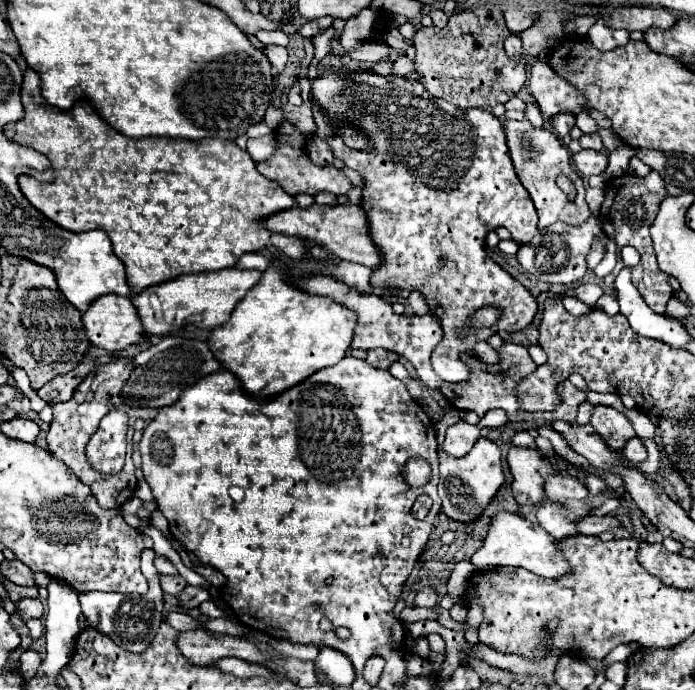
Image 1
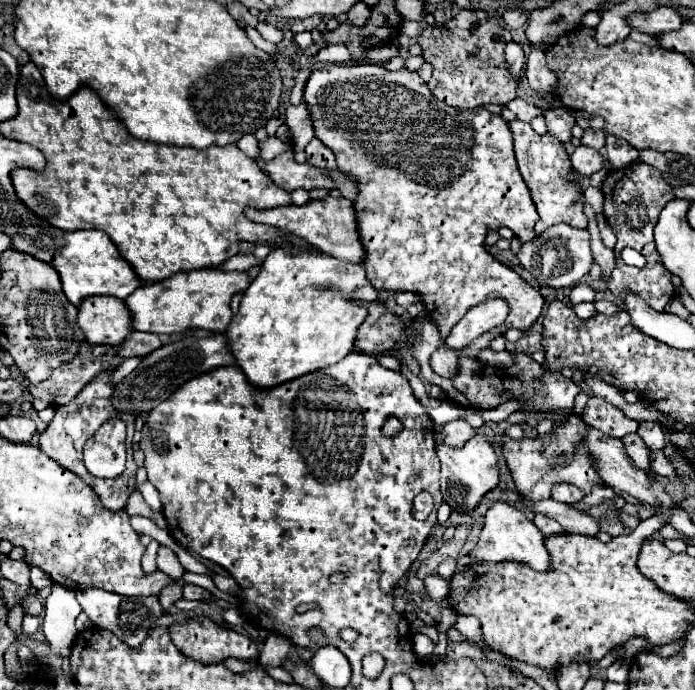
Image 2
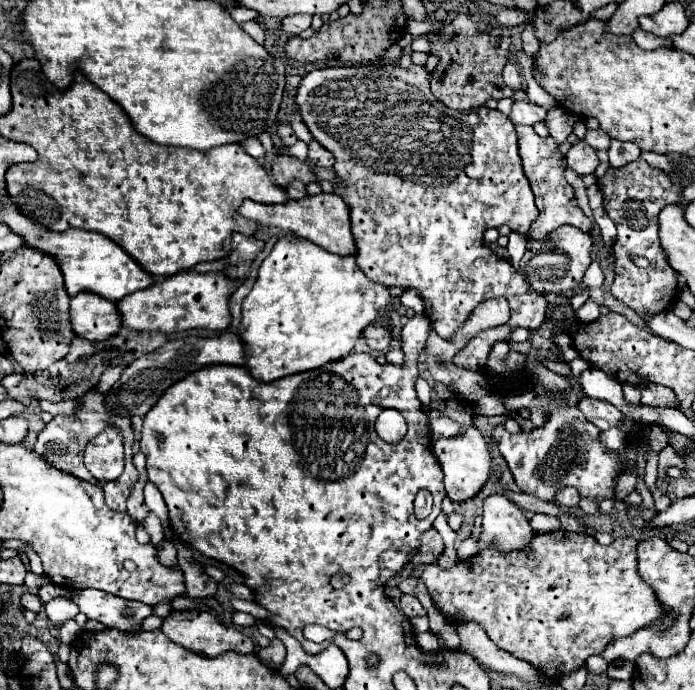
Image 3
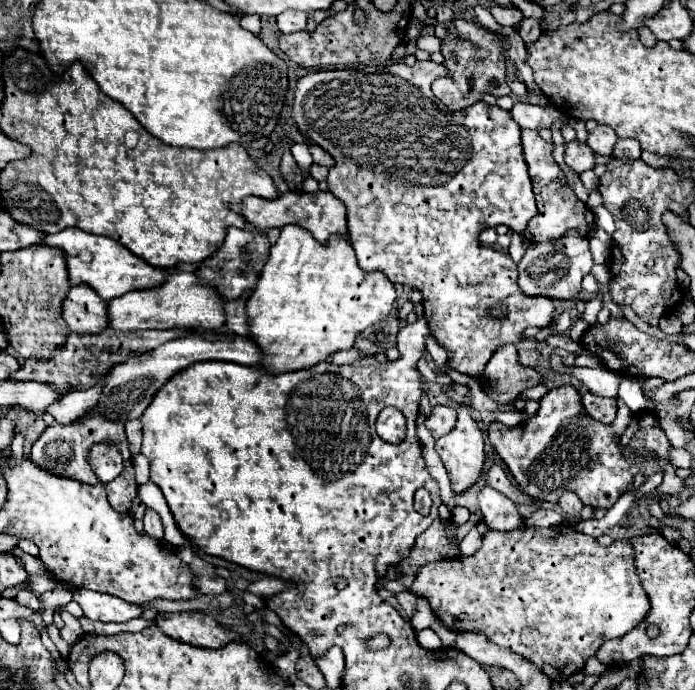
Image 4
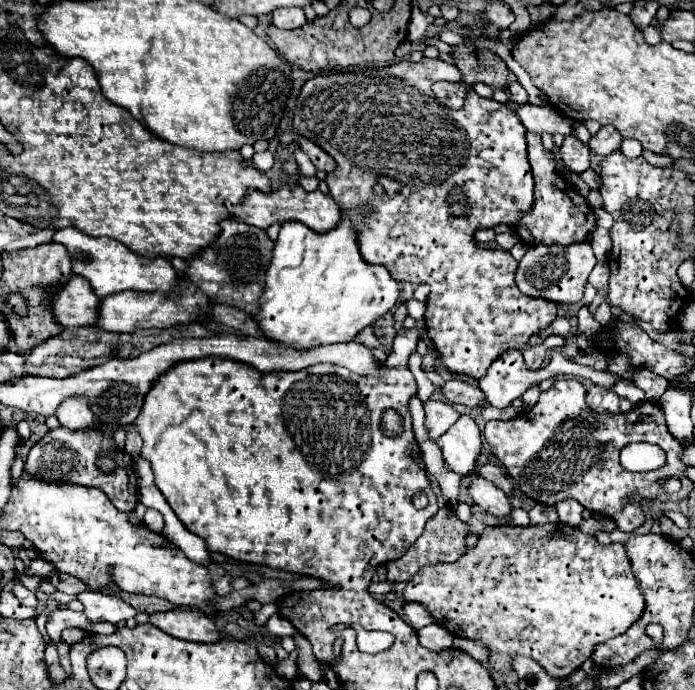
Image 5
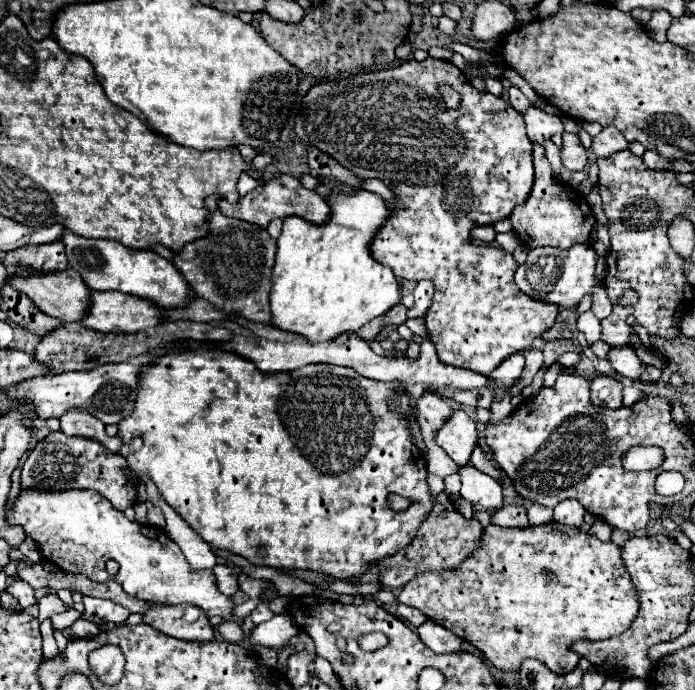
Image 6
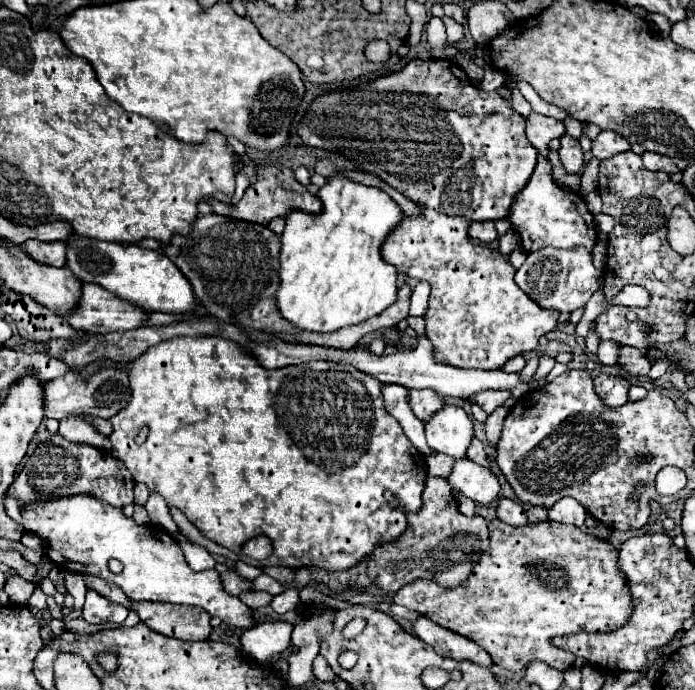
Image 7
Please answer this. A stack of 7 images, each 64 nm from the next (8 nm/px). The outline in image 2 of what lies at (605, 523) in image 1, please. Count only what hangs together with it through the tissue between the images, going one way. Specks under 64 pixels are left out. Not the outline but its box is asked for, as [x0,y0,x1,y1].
[520,498,600,536]

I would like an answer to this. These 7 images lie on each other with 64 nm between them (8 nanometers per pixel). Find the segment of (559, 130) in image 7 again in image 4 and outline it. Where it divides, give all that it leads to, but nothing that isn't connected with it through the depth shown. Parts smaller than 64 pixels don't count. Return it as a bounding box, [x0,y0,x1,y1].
[510,102,576,142]

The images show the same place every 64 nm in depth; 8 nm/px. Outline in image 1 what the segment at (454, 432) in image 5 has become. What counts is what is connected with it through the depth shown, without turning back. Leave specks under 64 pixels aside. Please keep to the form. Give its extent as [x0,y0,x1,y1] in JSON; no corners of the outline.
[438,438,504,522]

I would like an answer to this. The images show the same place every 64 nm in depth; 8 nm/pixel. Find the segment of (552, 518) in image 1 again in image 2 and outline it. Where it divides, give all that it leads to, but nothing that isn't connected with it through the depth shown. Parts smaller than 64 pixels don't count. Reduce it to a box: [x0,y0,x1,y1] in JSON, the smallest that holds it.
[534,514,564,536]

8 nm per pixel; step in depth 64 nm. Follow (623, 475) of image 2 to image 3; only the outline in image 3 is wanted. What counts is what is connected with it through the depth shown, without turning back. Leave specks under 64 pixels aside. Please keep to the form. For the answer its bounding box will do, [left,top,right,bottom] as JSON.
[602,428,636,500]

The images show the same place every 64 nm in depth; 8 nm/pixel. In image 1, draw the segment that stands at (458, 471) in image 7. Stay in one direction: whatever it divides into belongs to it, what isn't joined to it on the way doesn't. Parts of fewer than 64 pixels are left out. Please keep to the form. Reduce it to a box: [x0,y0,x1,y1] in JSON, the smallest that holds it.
[472,510,570,578]

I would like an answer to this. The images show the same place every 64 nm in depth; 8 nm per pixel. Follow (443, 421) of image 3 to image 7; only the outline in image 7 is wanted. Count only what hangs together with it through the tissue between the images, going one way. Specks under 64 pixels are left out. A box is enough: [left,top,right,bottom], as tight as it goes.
[408,390,444,420]

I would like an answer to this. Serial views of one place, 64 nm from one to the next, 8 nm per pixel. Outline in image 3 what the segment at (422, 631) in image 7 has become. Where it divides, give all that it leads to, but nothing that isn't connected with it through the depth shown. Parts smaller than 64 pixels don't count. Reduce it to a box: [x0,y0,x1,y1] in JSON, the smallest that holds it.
[416,632,440,652]

